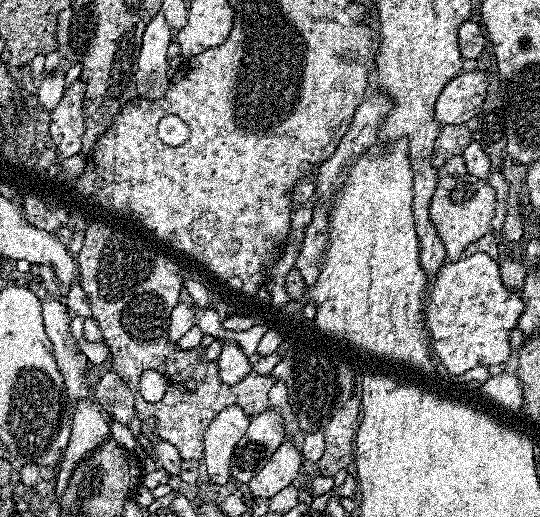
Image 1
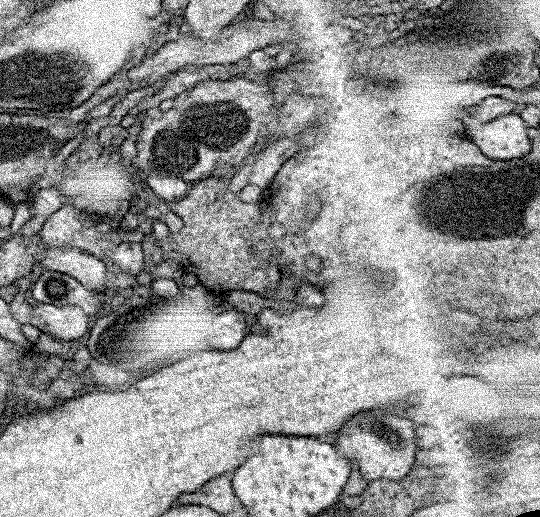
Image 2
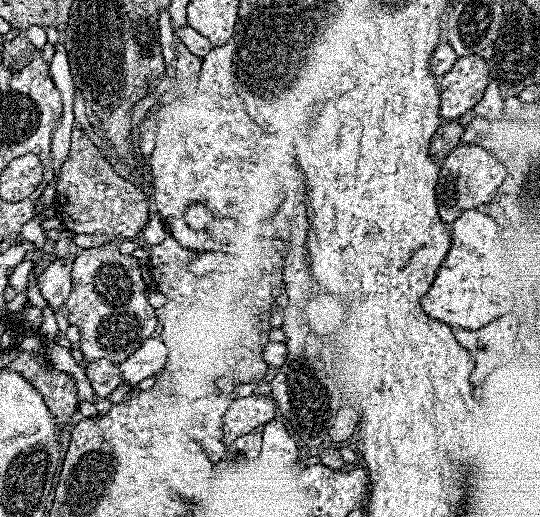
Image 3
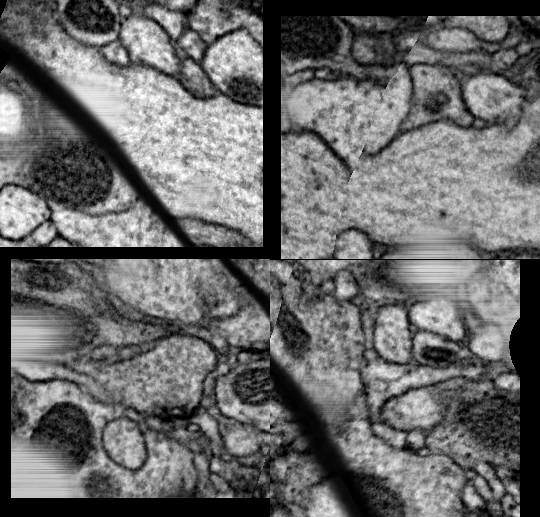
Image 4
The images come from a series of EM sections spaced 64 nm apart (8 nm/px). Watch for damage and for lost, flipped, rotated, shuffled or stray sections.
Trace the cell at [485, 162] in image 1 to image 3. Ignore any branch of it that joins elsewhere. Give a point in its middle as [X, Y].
[491, 107]

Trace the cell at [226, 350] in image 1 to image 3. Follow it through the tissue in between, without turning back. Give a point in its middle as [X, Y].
[204, 421]

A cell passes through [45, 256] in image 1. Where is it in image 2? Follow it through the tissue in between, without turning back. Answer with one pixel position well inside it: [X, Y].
[210, 7]

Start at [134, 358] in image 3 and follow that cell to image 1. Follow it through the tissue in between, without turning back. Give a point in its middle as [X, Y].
[182, 318]

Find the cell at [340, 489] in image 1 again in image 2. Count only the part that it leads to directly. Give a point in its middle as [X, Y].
[64, 386]

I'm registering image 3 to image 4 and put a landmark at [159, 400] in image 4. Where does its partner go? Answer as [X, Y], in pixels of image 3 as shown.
[72, 197]

